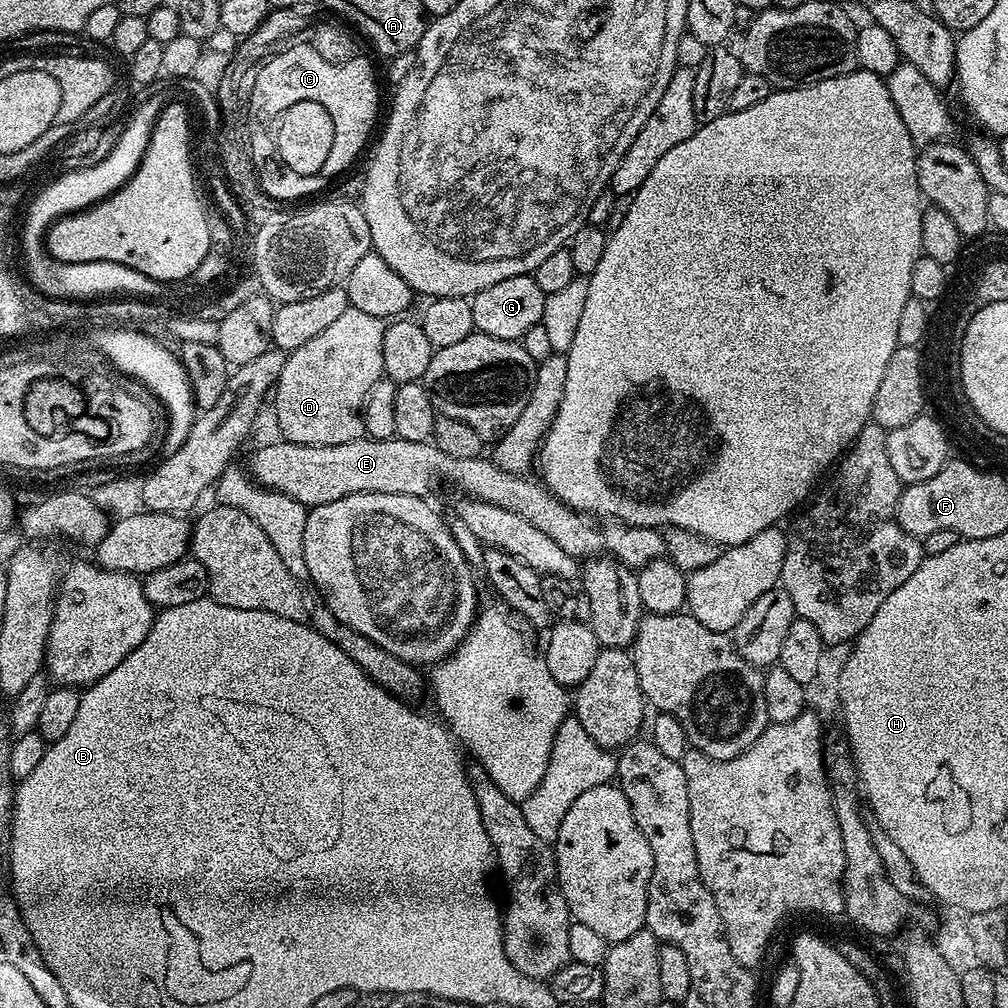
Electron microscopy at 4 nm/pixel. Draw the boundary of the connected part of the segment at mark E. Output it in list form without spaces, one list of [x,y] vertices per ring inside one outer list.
[[[365,434],[354,442],[342,442],[334,446],[306,446],[305,444],[264,444],[252,456],[252,461],[246,464],[251,479],[275,492],[286,494],[307,508],[317,508],[326,502],[338,502],[338,498],[346,498],[346,494],[406,494],[407,496],[431,497],[439,480],[453,484],[465,497],[490,502],[494,506],[502,506],[506,510],[514,510],[526,518],[526,522],[534,522],[537,530],[542,530],[566,550],[566,554],[577,558],[592,558],[605,551],[604,534],[598,527],[595,528],[593,519],[564,504],[549,492],[543,483],[536,484],[532,478],[514,476],[499,468],[491,459],[479,456],[478,458],[450,458],[442,454],[436,445],[429,442],[406,442],[399,438],[390,440],[374,440]]]

